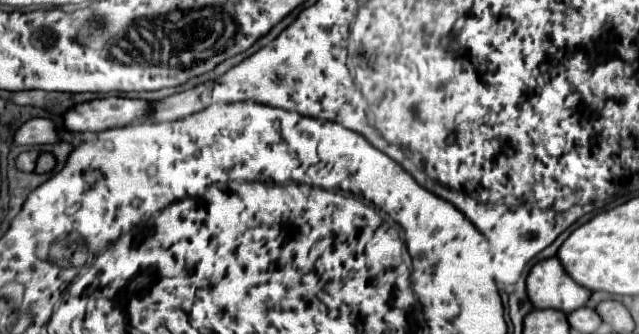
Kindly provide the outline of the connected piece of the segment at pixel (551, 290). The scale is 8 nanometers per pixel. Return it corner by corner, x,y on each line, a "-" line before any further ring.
547,258
537,262
527,280
527,296
533,308
553,308
565,314
585,306
587,298
591,296
589,290
575,284
567,272
563,270
559,258

